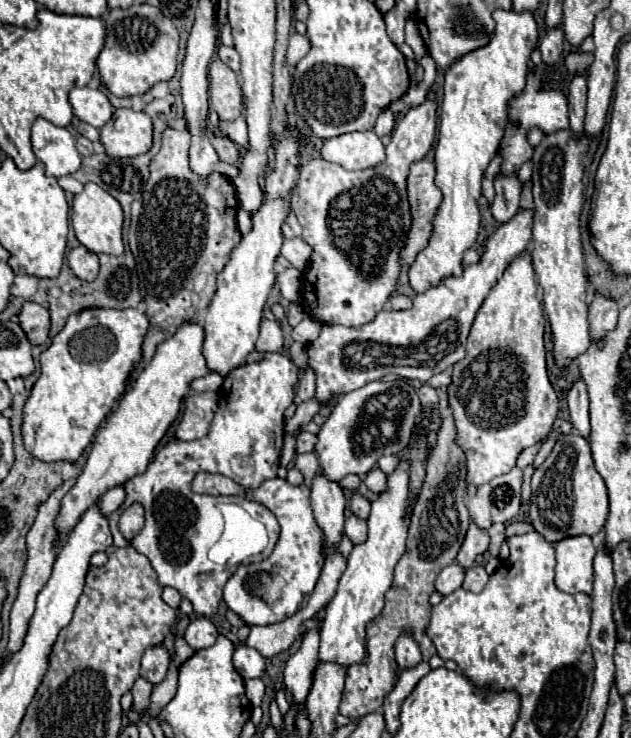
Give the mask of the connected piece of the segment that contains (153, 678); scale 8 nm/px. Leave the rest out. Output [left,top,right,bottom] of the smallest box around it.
[140,645,170,683]

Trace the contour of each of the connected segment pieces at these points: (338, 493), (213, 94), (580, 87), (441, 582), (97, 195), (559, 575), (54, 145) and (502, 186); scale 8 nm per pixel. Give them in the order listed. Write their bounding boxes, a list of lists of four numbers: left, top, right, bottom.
[[310,475,346,557],[210,59,242,121],[568,75,586,133],[436,563,464,595],[72,183,124,255],[556,537,596,595],[32,117,80,177],[490,175,522,223]]

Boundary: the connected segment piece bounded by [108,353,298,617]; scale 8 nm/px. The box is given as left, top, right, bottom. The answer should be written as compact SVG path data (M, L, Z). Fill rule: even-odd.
M264 353L264 359L236 367L224 379L218 391L218 411L212 419L208 435L194 441L174 439L164 445L144 475L136 475L134 479L126 481L126 501L108 517L114 545L132 545L136 551L144 553L158 573L160 585L174 587L182 597L190 599L200 617L218 613L222 587L232 575L228 567L216 565L208 559L208 549L212 545L208 545L208 541L200 541L200 525L204 525L204 517L214 517L214 505L220 501L236 501L236 505L244 505L252 517L260 517L260 521L264 521L270 543L258 559L266 559L272 553L280 537L280 525L276 517L256 501L248 501L244 497L212 497L194 493L192 479L198 471L222 473L248 489L256 489L266 479L274 479L284 441L284 409L294 399L296 383L298 367L282 353ZM134 501L144 505L146 525L134 537L134 541L126 541L118 531L118 517Z

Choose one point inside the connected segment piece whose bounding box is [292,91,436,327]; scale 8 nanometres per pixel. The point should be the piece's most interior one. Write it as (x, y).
(355, 221)

